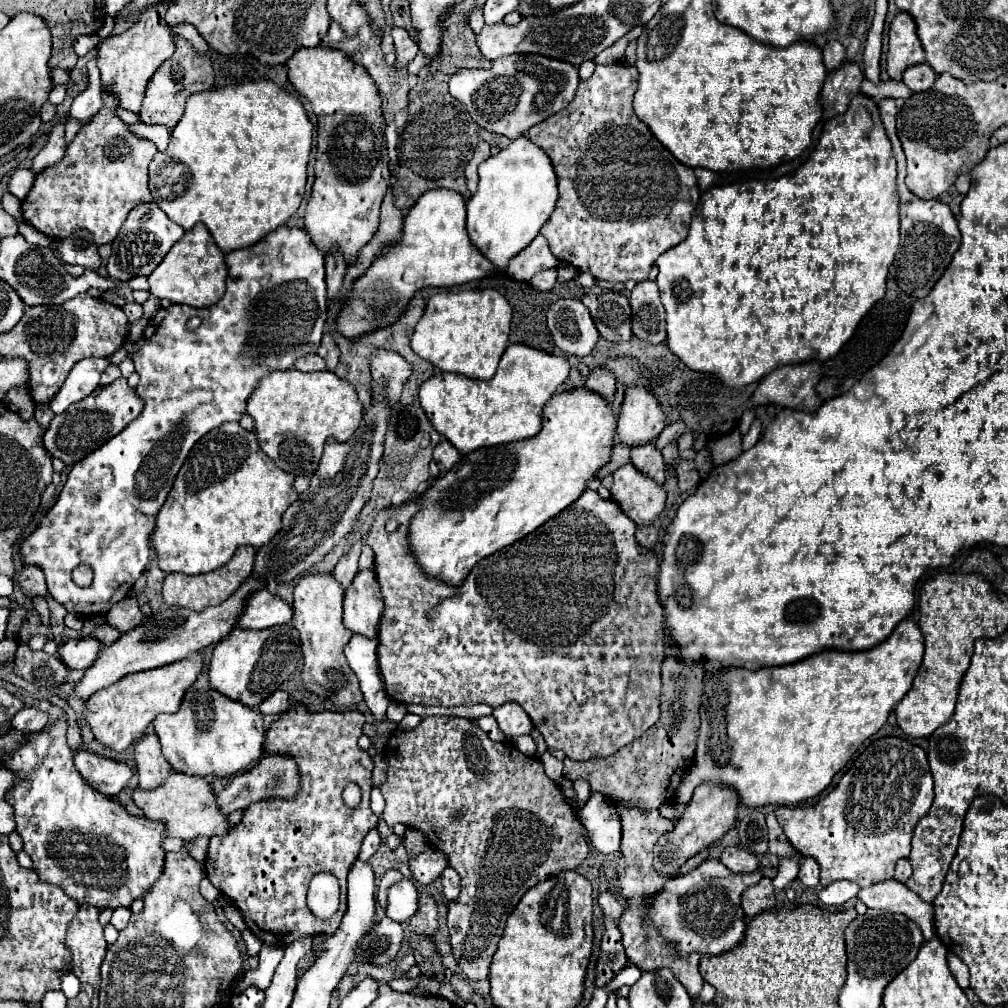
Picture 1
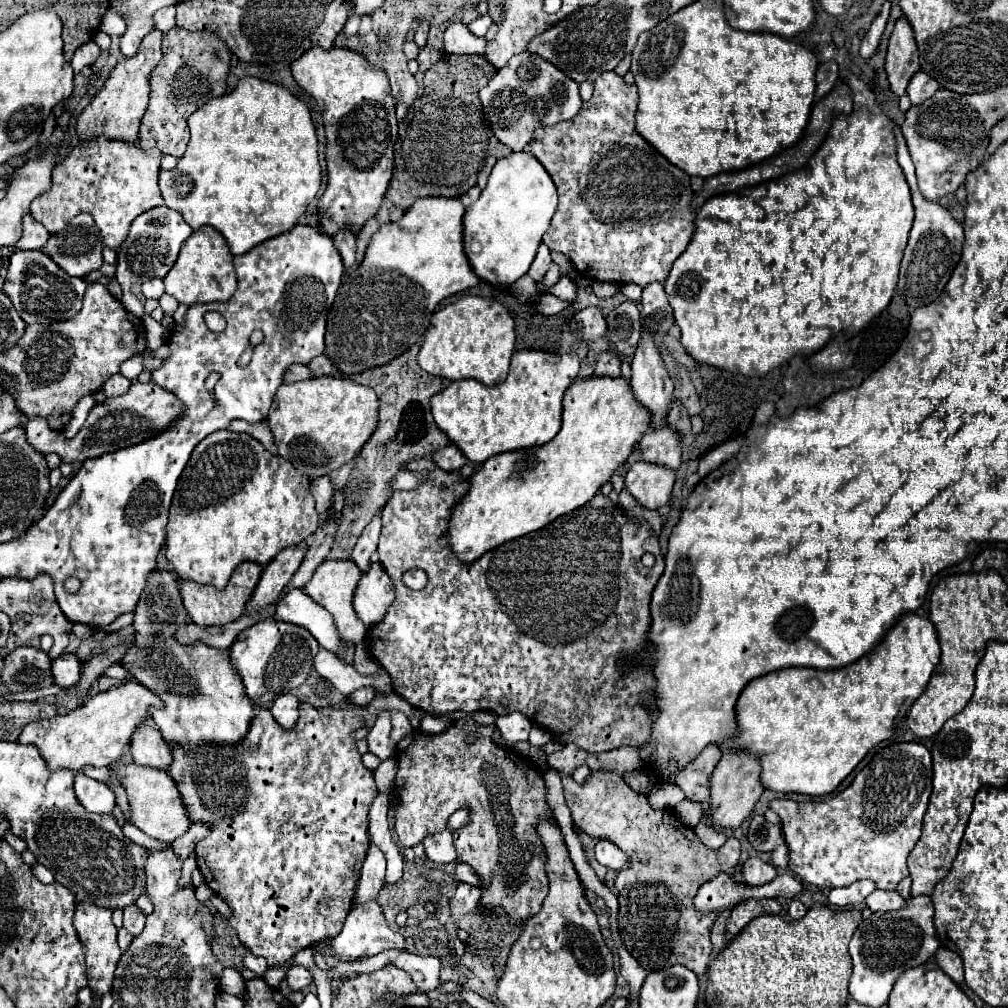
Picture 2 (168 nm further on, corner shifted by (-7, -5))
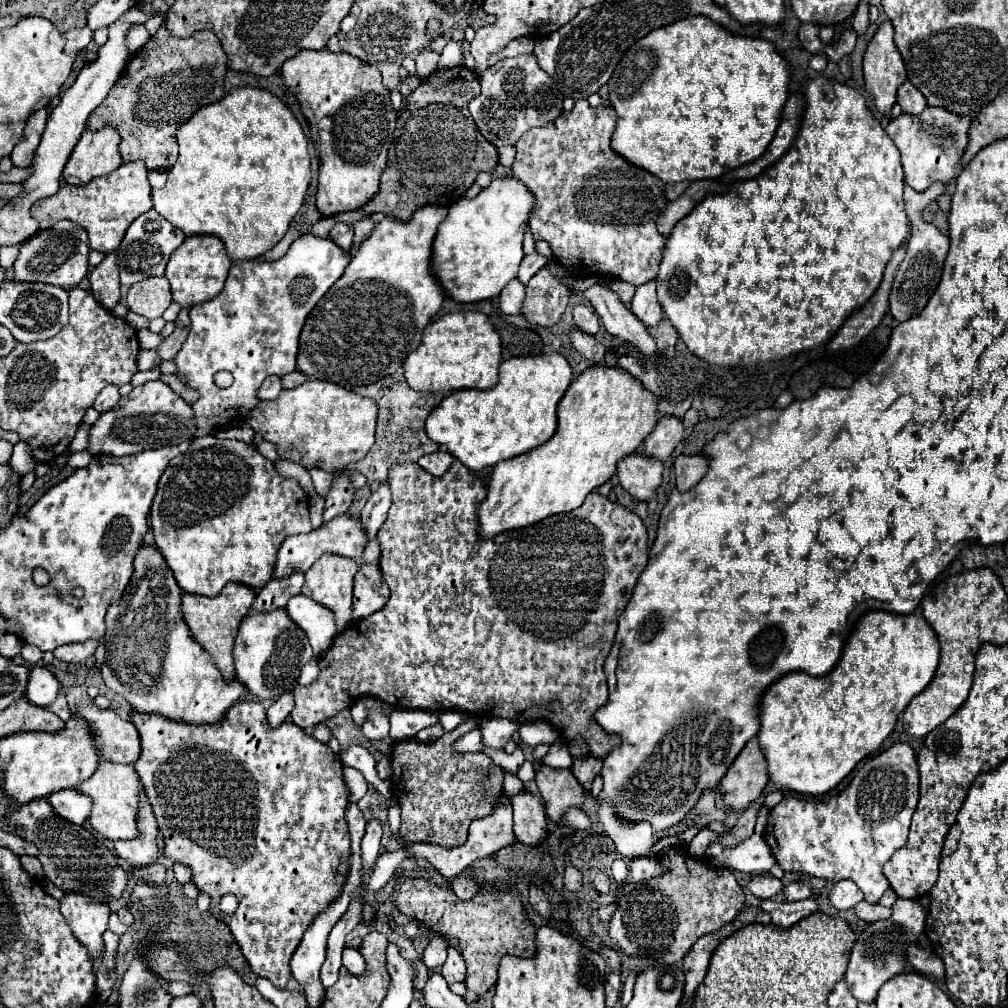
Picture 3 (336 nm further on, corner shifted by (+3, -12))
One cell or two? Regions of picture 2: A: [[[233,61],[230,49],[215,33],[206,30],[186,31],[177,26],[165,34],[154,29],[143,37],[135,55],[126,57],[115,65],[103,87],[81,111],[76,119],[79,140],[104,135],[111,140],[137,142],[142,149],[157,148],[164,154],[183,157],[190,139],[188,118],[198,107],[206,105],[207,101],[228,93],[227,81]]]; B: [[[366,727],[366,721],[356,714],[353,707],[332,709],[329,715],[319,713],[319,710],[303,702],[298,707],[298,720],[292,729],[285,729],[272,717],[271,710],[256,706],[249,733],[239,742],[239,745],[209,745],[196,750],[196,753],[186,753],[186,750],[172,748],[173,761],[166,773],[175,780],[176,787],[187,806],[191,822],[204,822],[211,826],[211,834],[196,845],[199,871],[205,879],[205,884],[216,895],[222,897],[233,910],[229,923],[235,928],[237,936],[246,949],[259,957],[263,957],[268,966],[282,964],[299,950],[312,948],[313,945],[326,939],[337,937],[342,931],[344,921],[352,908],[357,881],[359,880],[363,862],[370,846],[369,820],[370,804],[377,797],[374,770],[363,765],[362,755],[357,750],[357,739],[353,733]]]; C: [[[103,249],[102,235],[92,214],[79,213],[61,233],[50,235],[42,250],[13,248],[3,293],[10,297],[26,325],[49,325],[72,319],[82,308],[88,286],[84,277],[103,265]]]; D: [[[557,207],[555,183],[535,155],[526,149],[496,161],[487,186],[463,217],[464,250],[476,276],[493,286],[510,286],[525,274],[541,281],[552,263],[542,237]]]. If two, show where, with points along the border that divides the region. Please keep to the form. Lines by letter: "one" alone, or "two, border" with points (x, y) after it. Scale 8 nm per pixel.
A: two, border (164, 34), (161, 41), (162, 56), (149, 74), (149, 97), (140, 119), (137, 141)
B: one
C: two, border (41, 250), (65, 272), (83, 278)
D: two, border (541, 242), (533, 258), (526, 273)

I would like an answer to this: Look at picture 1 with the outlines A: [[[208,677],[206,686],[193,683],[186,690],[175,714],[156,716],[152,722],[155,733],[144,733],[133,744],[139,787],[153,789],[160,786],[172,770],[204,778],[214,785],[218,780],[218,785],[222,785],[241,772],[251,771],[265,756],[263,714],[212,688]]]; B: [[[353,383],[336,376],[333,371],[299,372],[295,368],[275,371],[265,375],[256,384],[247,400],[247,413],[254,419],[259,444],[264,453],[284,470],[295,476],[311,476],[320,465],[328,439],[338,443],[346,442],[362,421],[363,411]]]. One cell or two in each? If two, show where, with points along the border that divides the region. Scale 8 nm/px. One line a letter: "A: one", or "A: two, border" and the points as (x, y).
A: two, border (155, 733), (162, 755), (172, 769)
B: one

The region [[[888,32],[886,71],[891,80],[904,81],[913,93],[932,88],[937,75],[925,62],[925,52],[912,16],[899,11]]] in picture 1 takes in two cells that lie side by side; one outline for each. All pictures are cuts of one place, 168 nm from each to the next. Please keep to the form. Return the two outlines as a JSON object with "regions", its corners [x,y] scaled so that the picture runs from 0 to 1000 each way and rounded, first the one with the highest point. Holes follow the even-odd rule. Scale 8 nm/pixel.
{"regions":[[[[892,11],[881,32],[879,70],[884,79],[896,80],[896,72],[909,63],[917,63],[918,52],[909,32],[905,16]]],[[[918,61],[901,67],[896,72],[897,83],[906,92],[917,91],[925,87],[928,79],[930,79],[929,72],[925,70],[925,67]]]]}

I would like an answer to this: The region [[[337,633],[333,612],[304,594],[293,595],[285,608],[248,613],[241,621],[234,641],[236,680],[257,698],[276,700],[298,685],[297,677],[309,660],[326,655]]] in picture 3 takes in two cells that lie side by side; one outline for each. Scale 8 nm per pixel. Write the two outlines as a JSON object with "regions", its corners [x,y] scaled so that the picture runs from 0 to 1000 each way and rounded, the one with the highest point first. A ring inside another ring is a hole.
{"regions":[[[[302,589],[291,590],[283,604],[292,619],[303,626],[312,652],[323,650],[335,628],[330,607]]],[[[283,603],[246,608],[243,614],[239,616],[231,643],[232,666],[234,666],[234,675],[242,679],[244,686],[255,692],[274,694],[283,687],[290,687],[293,680],[296,680],[294,675],[297,672],[299,663],[310,653],[312,653],[312,647],[303,626],[299,626],[299,623],[292,619]]]]}

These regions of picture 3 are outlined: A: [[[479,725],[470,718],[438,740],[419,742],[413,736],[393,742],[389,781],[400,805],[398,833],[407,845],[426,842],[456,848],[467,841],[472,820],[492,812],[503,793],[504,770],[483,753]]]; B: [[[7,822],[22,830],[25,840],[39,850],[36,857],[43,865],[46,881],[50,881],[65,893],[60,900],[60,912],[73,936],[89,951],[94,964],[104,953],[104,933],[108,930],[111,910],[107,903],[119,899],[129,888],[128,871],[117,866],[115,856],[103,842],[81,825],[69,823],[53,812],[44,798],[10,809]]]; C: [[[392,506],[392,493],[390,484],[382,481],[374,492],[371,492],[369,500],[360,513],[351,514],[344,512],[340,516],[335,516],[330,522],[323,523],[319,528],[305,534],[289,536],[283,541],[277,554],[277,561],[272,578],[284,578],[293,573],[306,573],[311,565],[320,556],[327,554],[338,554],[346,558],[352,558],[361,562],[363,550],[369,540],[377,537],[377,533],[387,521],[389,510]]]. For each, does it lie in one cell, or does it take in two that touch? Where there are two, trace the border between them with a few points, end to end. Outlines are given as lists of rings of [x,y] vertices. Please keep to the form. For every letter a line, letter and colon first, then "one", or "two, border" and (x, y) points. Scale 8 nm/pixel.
A: two, border (477, 729), (467, 730), (452, 745), (452, 749), (461, 753), (482, 751)
B: two, border (65, 893), (71, 890), (81, 892), (106, 903)
C: two, border (360, 513), (359, 519), (364, 528), (365, 537), (368, 540)

